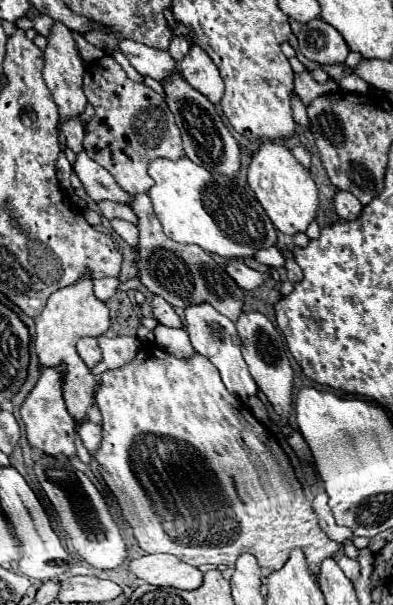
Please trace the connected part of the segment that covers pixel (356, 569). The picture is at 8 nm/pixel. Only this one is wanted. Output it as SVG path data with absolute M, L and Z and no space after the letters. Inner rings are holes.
M341 556L341 558L339 558L339 566L341 566L341 570L345 572L345 576L347 576L351 582L355 582L355 580L359 578L359 574L361 574L359 562L357 562L357 560L351 560L351 558L347 558L347 556Z

